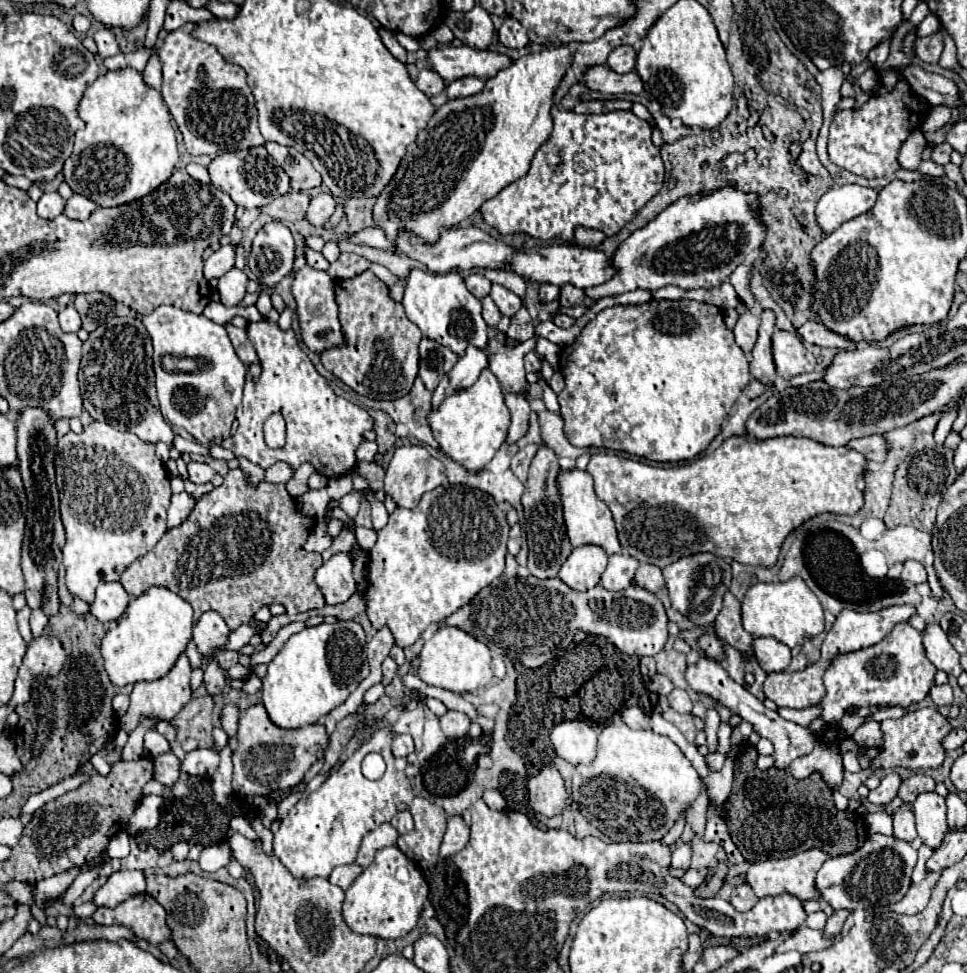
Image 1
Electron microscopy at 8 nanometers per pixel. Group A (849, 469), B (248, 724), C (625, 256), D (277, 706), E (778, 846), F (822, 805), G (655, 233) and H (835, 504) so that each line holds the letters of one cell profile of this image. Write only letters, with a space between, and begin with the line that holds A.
A H
B
C G
D
E F

